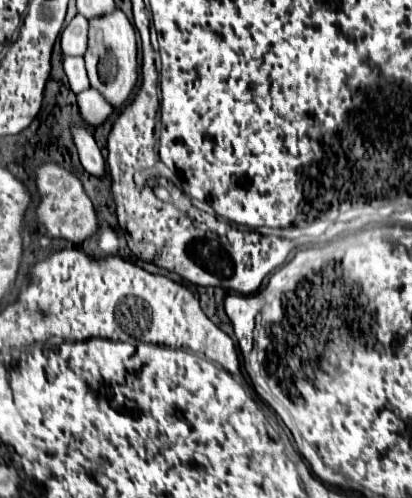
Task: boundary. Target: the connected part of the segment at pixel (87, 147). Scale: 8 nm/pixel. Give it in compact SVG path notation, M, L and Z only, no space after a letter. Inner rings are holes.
M78 123L76 127L72 127L72 137L74 137L74 143L78 147L78 155L80 155L80 163L82 167L94 175L94 177L102 177L106 175L106 163L104 163L104 157L90 133L90 129L82 123Z

